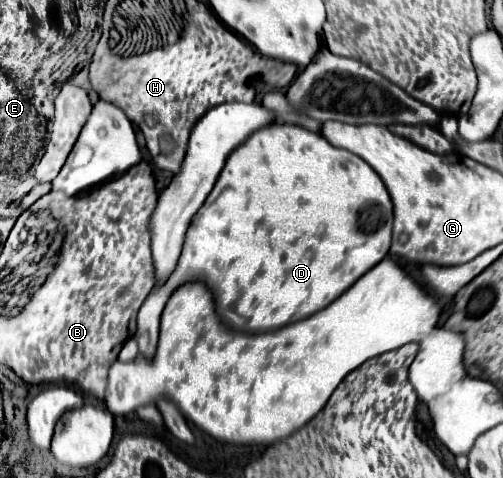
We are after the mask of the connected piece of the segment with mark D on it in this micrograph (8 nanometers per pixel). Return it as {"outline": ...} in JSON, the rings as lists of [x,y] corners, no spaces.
{"outline":[[[273,123],[269,125],[269,129],[259,129],[253,137],[249,137],[249,141],[245,141],[245,145],[241,145],[241,149],[235,149],[229,155],[229,161],[225,163],[225,169],[221,171],[221,177],[217,179],[213,191],[209,193],[209,197],[205,199],[205,205],[195,213],[191,227],[187,229],[185,235],[185,243],[183,243],[183,251],[179,255],[179,261],[173,269],[173,273],[167,277],[167,281],[161,281],[159,285],[155,285],[147,299],[143,301],[141,309],[139,309],[139,317],[137,317],[137,333],[135,339],[139,343],[139,351],[147,357],[151,357],[155,353],[155,345],[159,339],[159,331],[157,331],[157,323],[161,317],[161,311],[165,307],[165,303],[169,301],[173,289],[179,289],[185,283],[193,283],[199,281],[203,283],[215,299],[215,311],[221,317],[221,321],[225,325],[229,325],[231,329],[236,329],[244,333],[261,333],[279,329],[283,325],[301,321],[311,317],[313,313],[325,309],[327,305],[331,305],[337,297],[341,297],[363,273],[367,273],[373,265],[377,265],[389,251],[391,245],[391,225],[393,225],[393,205],[391,205],[391,197],[381,181],[381,177],[361,159],[355,157],[353,153],[345,151],[345,149],[337,149],[333,147],[329,141],[325,141],[325,137],[321,133],[309,131],[301,125],[291,125],[291,123]]]}

